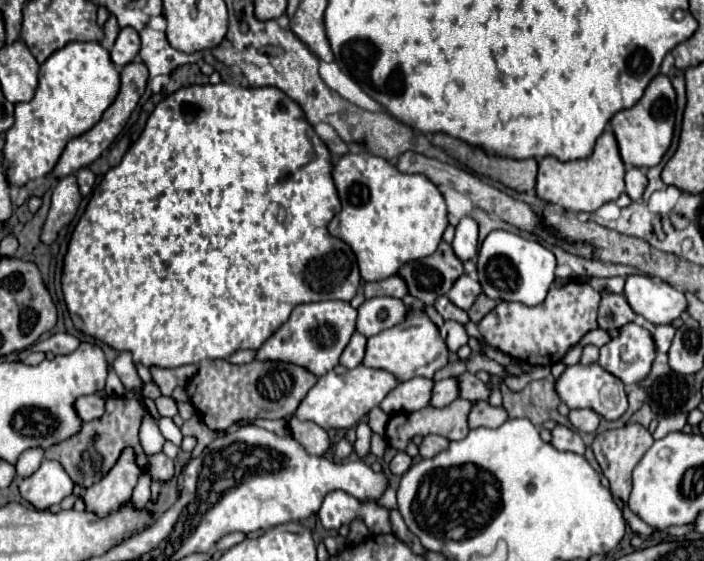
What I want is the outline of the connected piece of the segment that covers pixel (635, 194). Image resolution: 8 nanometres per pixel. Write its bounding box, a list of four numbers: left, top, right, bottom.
[626,167,648,201]

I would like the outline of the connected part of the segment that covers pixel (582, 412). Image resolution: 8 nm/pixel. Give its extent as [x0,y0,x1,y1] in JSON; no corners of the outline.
[568,409,600,433]

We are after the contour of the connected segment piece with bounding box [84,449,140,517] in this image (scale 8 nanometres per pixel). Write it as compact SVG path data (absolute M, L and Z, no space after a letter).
M124 449L110 473L100 483L86 489L86 509L94 511L100 517L118 511L120 505L132 497L132 489L136 487L138 477L140 467L136 463L136 451Z

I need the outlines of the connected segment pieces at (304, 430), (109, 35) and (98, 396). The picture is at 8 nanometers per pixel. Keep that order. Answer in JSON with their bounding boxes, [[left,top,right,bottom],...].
[[288,415,330,455],[103,15,120,45],[76,391,106,421]]

